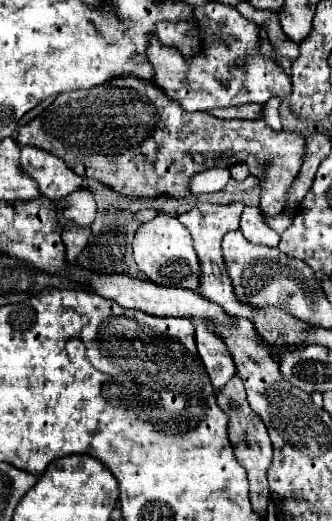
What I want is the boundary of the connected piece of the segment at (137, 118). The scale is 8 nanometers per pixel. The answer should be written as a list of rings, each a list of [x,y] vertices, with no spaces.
[[[131,76],[115,78],[89,92],[59,96],[53,106],[19,130],[17,144],[47,150],[65,160],[75,174],[95,178],[117,194],[131,198],[159,198],[165,194],[185,198],[193,174],[215,166],[233,166],[237,162],[245,162],[251,174],[299,174],[305,152],[305,140],[299,134],[275,132],[263,118],[221,120],[207,112],[185,112],[177,102],[167,98],[159,86]]]

